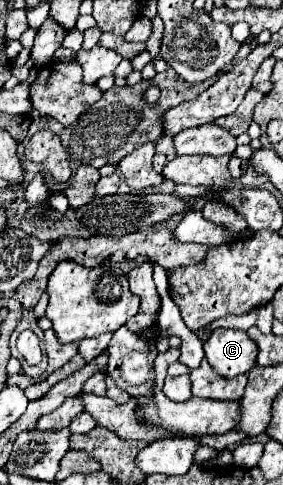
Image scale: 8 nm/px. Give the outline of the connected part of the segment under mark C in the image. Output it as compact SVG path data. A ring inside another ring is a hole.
M218 328L204 342L206 360L224 378L246 374L256 364L258 346L244 330Z

